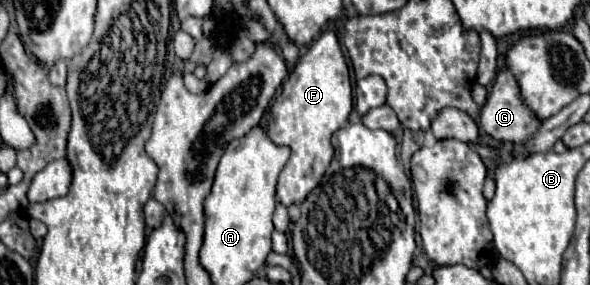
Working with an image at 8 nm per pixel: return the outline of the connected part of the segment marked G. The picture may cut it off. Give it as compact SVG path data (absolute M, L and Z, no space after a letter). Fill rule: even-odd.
M509 69L501 71L495 79L493 91L489 93L487 103L483 105L481 111L481 129L491 135L497 141L505 141L505 143L525 143L525 139L529 139L529 135L533 135L533 131L537 131L537 127L541 125L541 121L533 115L533 111L529 111L523 103L521 103L521 93L519 87L511 75Z

